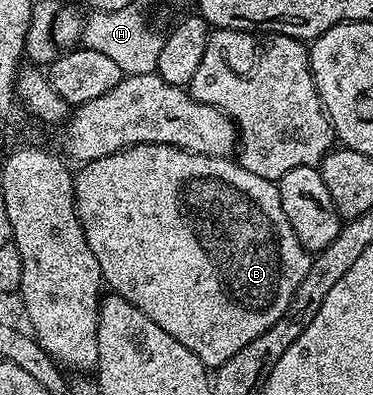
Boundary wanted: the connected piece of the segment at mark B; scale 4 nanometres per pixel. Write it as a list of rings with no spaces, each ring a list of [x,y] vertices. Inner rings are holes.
[[[134,145],[128,149],[118,149],[113,155],[105,155],[105,159],[88,161],[80,169],[83,170],[76,172],[73,177],[75,209],[79,212],[79,222],[85,231],[89,251],[93,251],[103,272],[106,288],[149,315],[149,319],[153,319],[153,323],[157,323],[157,327],[161,327],[165,335],[173,335],[173,339],[177,339],[181,347],[193,351],[193,355],[197,355],[197,359],[201,359],[208,370],[214,371],[233,359],[233,355],[237,355],[241,347],[253,343],[257,335],[269,331],[269,327],[273,327],[277,319],[286,315],[297,287],[301,287],[301,279],[309,275],[312,254],[304,249],[293,233],[293,227],[289,227],[289,219],[285,219],[285,207],[276,182],[261,179],[261,175],[253,175],[253,171],[244,169],[242,165],[226,157],[190,153],[176,145]]]

